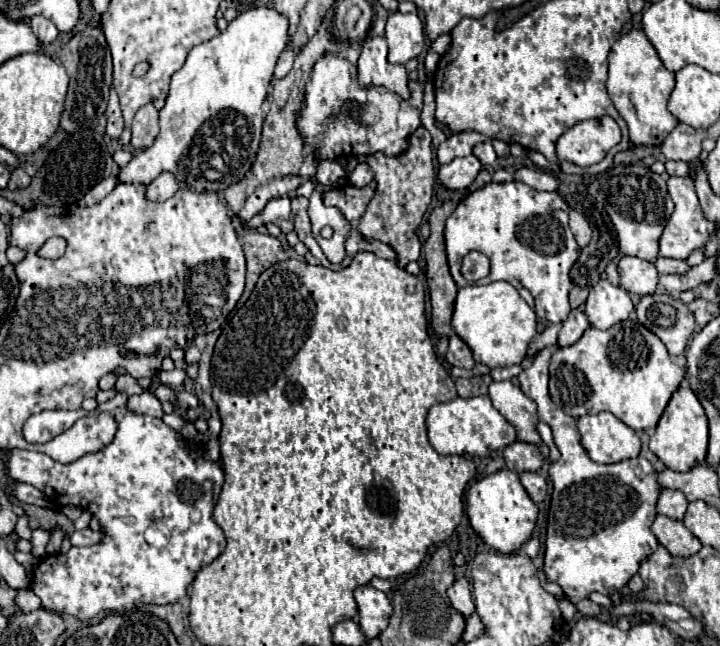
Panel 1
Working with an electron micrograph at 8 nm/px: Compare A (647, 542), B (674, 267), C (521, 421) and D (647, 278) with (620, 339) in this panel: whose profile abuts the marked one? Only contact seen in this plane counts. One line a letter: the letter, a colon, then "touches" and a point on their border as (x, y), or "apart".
A: touches (549, 392)
B: apart
C: apart
D: apart

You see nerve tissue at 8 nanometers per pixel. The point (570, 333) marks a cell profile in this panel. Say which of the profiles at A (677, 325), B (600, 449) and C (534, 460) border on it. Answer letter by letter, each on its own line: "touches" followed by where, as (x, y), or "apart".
A: apart
B: apart
C: apart

